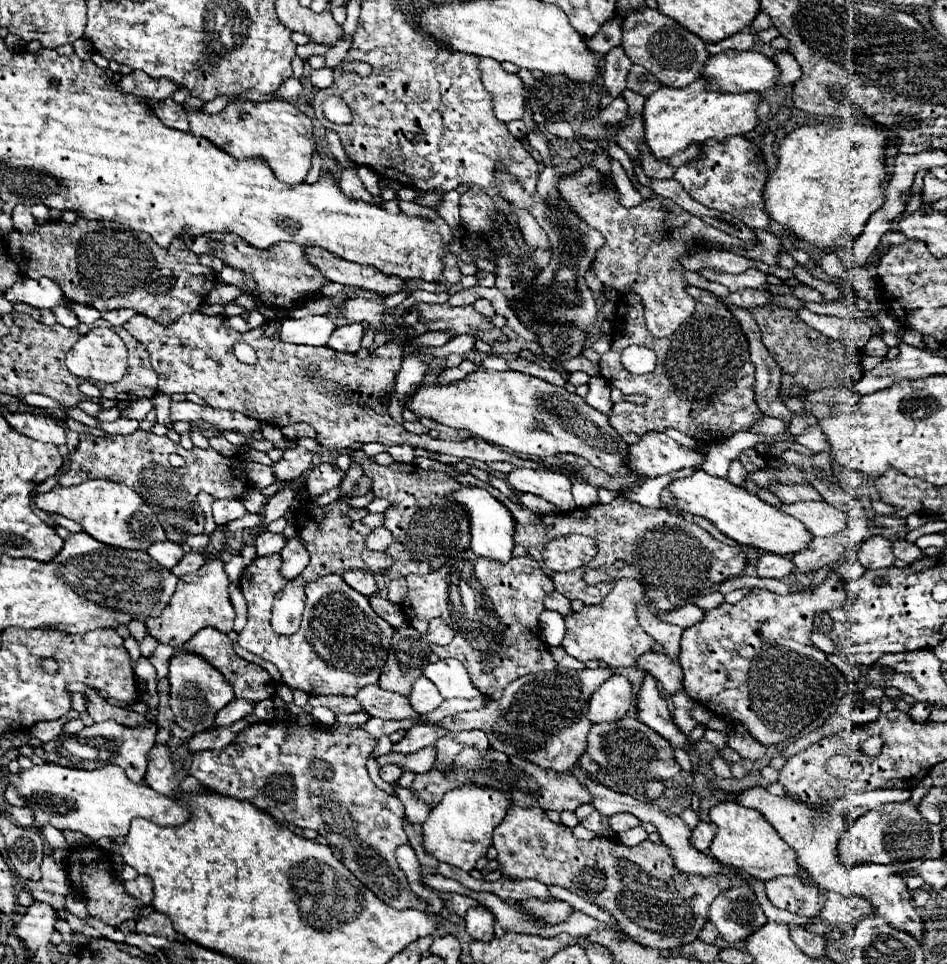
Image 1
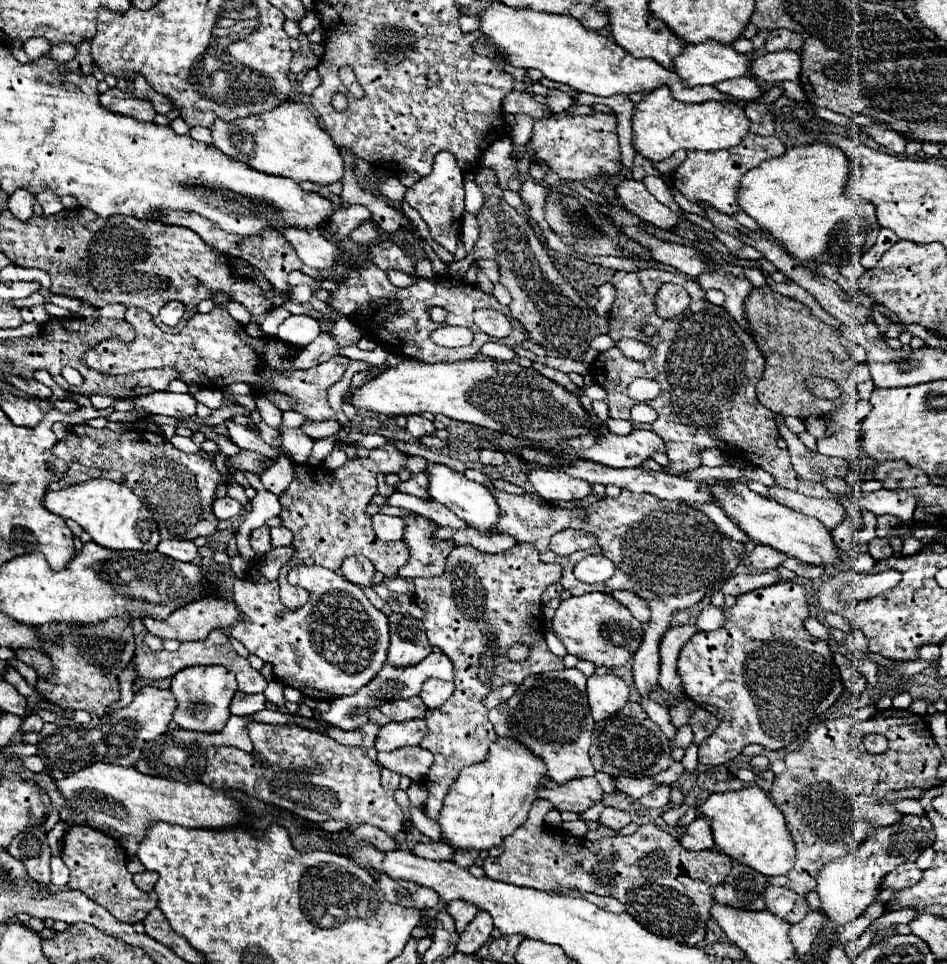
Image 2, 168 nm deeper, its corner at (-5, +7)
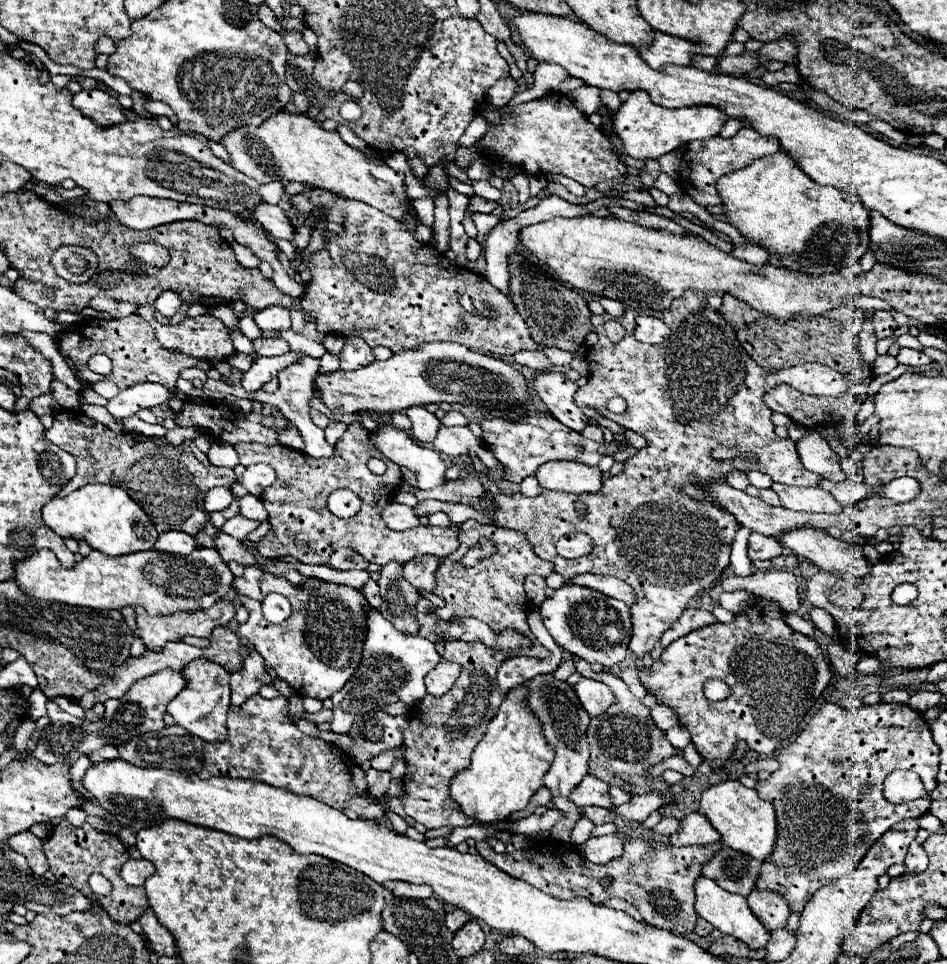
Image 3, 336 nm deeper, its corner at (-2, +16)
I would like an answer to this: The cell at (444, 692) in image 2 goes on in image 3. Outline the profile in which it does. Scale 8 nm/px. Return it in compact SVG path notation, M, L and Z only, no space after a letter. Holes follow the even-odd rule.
M441 660L437 668L433 668L433 672L429 672L425 678L427 692L433 696L443 696L459 678L459 672L461 672L461 666L457 662Z

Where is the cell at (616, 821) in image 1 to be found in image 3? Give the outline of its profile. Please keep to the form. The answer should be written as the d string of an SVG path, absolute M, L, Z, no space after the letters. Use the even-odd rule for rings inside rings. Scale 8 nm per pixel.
M589 806L583 810L585 818L591 820L593 824L607 824L607 822L613 822L613 814L605 808L595 808L595 806Z

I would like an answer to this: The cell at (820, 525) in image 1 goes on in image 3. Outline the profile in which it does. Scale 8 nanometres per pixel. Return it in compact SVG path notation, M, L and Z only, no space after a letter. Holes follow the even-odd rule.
M773 484L771 488L781 498L783 508L799 512L827 512L827 514L841 512L841 504L829 492L823 492L823 488L801 488L787 484Z

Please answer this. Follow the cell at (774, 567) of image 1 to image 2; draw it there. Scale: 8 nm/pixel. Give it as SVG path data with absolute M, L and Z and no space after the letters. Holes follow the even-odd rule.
M756 545L756 549L750 553L750 563L752 567L756 567L758 571L766 571L766 569L776 569L784 563L788 555L772 549L772 547L766 547L766 545Z

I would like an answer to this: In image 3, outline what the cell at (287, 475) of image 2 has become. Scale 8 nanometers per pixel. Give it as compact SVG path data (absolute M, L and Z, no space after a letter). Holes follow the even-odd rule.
M251 464L245 468L245 472L237 478L239 484L247 488L249 494L261 496L261 492L275 482L275 470L269 464Z

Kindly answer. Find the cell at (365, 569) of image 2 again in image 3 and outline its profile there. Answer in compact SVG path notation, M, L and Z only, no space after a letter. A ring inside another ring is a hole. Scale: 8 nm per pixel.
M343 548L343 550L337 550L331 554L329 562L327 562L331 568L335 570L365 570L367 568L367 560L363 560L363 556L359 556L357 552L351 552L349 548Z

